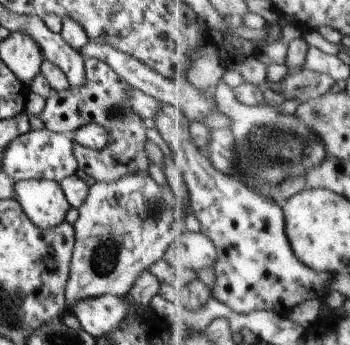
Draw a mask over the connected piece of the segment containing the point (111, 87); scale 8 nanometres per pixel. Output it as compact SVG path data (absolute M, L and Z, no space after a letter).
M86 58L84 63L86 72L85 86L77 89L67 89L64 93L52 94L46 99L44 110L38 116L51 132L68 132L70 135L89 123L100 124L108 130L110 143L107 149L96 151L87 147L73 144L73 156L77 166L96 181L116 181L126 174L154 171L159 167L150 164L144 149L148 140L145 136L146 121L140 119L132 110L125 92L130 86L110 67L96 58Z

